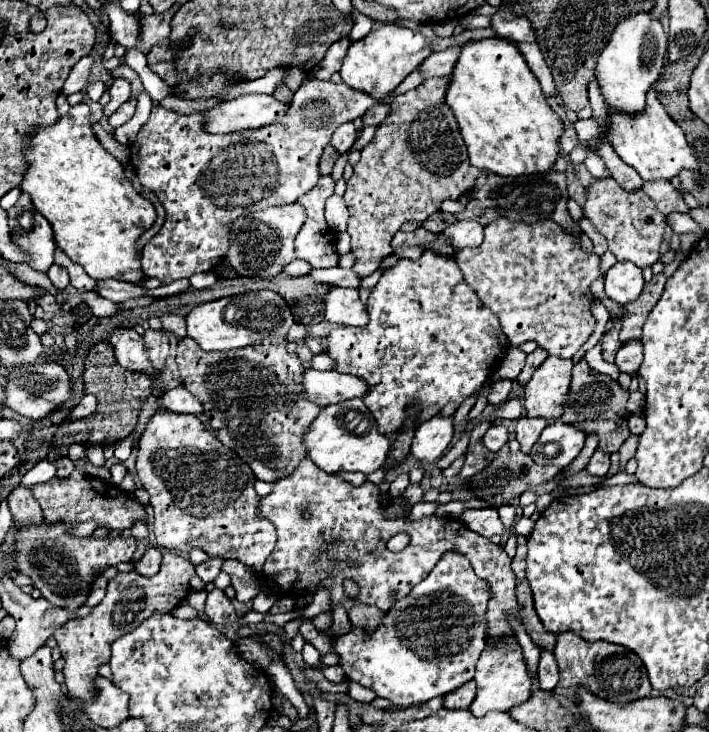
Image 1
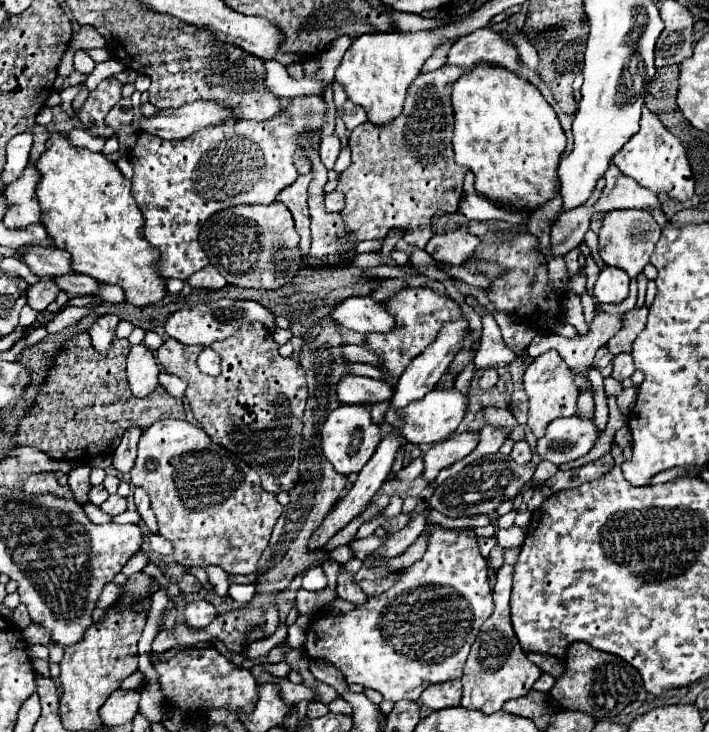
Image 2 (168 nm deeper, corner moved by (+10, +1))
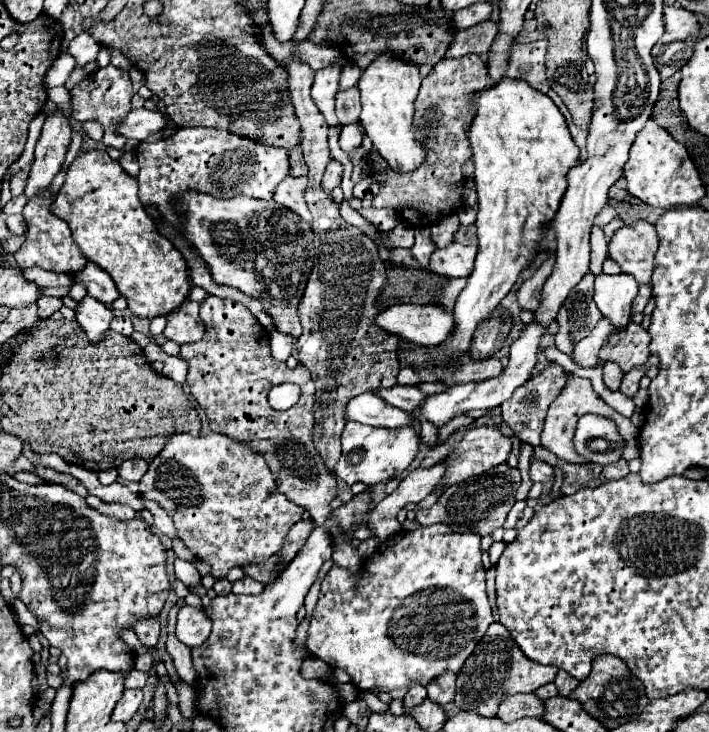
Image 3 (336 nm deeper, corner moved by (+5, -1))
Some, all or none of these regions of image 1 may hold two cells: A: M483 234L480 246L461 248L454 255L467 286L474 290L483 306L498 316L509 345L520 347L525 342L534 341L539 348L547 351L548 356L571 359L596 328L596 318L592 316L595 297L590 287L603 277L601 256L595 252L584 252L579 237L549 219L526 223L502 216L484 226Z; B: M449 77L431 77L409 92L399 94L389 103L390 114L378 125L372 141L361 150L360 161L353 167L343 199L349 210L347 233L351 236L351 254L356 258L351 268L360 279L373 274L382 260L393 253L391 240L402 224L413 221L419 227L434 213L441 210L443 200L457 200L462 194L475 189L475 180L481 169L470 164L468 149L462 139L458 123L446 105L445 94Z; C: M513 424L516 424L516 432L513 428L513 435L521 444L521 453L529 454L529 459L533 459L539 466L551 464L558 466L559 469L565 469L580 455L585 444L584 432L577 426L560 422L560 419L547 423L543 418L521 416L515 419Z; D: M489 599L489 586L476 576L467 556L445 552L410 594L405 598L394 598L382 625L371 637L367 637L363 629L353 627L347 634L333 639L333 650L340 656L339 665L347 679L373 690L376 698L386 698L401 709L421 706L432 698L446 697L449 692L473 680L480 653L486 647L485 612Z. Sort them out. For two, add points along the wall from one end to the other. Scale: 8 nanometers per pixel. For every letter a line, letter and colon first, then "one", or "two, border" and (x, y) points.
A: one
B: one
C: two, border (547, 423), (531, 446), (529, 453)
D: one

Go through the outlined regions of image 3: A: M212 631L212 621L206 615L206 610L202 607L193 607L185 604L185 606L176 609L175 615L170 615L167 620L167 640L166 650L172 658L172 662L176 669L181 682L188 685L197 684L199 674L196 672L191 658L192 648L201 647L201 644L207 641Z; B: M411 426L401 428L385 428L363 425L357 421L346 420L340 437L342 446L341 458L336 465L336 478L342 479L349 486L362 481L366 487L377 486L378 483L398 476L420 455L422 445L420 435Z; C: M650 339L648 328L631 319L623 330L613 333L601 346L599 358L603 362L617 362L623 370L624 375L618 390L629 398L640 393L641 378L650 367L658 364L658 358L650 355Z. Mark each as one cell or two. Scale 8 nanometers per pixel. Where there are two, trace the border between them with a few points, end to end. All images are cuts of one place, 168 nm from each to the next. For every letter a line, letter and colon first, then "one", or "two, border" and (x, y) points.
A: two, border (175, 615), (175, 636), (191, 648)
B: one
C: two, border (650, 355), (642, 364), (635, 365), (623, 373)

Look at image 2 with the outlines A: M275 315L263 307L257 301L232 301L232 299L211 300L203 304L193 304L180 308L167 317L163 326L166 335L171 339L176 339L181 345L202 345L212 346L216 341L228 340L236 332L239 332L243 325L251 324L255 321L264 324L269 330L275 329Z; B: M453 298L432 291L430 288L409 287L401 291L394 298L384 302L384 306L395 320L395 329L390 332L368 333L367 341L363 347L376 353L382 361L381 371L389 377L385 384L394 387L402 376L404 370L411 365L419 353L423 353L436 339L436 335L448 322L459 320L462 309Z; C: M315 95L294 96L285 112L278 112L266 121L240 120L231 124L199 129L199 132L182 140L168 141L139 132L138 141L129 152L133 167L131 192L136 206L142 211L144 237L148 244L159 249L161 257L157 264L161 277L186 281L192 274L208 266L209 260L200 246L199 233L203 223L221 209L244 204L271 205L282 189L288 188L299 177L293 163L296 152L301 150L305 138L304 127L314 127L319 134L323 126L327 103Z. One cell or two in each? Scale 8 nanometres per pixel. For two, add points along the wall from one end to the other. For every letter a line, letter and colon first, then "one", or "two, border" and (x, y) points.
A: one
B: one
C: one

